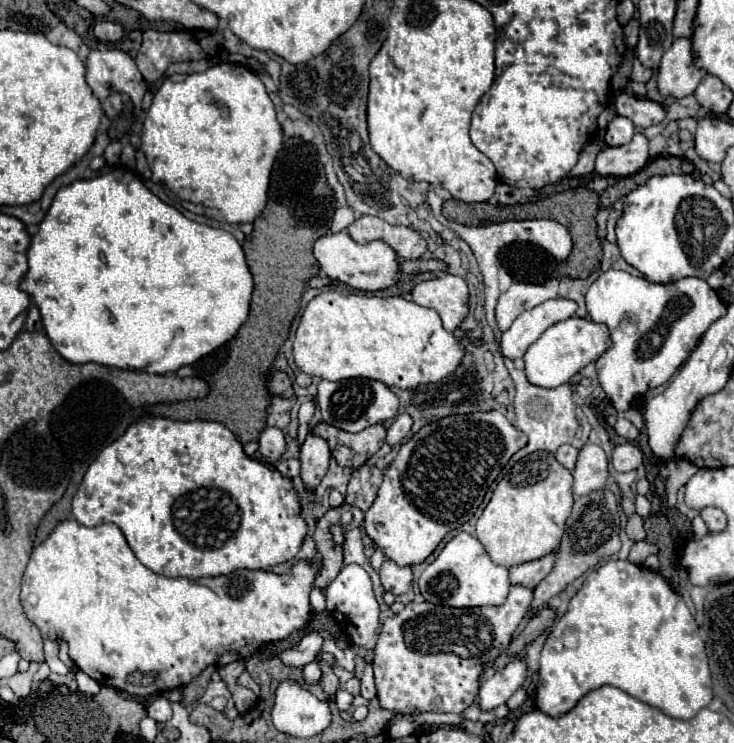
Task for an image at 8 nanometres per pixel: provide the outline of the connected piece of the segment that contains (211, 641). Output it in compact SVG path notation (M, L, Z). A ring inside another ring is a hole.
M63 521L55 527L55 531L47 537L45 543L41 543L39 547L33 549L29 565L25 569L23 575L23 585L21 585L21 605L27 613L27 617L41 629L41 633L49 639L57 639L61 637L63 641L69 643L69 655L75 661L75 665L87 673L89 677L93 677L99 685L107 685L107 687L115 687L115 689L123 689L131 695L151 695L151 693L163 693L163 691L171 691L171 689L179 689L181 685L191 683L205 667L213 665L213 667L223 667L229 665L233 661L245 661L247 657L251 657L253 653L257 653L265 643L275 643L275 641L283 641L287 639L291 633L301 631L311 615L311 603L309 603L309 593L313 589L315 577L321 571L321 561L313 559L313 561L297 561L289 573L285 575L275 575L271 571L251 571L251 569L239 569L233 571L229 575L219 575L219 577L209 577L209 579L187 579L187 577L165 577L159 573L153 573L151 569L147 569L131 551L131 547L125 541L125 535L121 533L121 529L113 523L103 523L97 527L85 527L79 525L77 521ZM139 671L139 673L155 673L157 679L153 685L147 687L139 687L139 685L129 685L127 683L127 675Z

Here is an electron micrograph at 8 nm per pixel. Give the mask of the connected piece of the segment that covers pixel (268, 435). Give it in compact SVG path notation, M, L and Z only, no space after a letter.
M267 427L261 433L261 437L259 437L259 453L269 463L275 463L277 459L281 459L281 455L285 453L285 437L283 437L281 429Z

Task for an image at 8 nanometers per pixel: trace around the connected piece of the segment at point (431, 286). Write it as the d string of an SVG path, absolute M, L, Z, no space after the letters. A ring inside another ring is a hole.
M447 273L445 277L423 281L413 287L411 295L417 305L435 309L449 331L455 331L469 313L469 289L457 275Z

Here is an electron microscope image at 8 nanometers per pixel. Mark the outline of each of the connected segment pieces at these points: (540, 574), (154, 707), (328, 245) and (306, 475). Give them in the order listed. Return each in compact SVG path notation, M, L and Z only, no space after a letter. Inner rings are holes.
M551 551L549 555L529 561L529 563L521 563L509 569L511 573L511 583L513 585L525 585L527 589L535 589L553 569L553 563L557 559L557 553Z
M159 695L149 707L147 707L147 713L149 717L153 717L155 721L163 723L163 721L169 721L171 719L171 703L165 695Z
M345 231L331 233L321 237L313 249L321 269L335 281L341 281L357 291L381 291L401 281L401 267L399 257L391 245L385 241L371 241L371 243L355 243Z
M309 431L301 445L301 455L299 455L301 477L307 487L315 489L321 483L323 475L327 473L329 459L331 459L329 443L323 437Z

